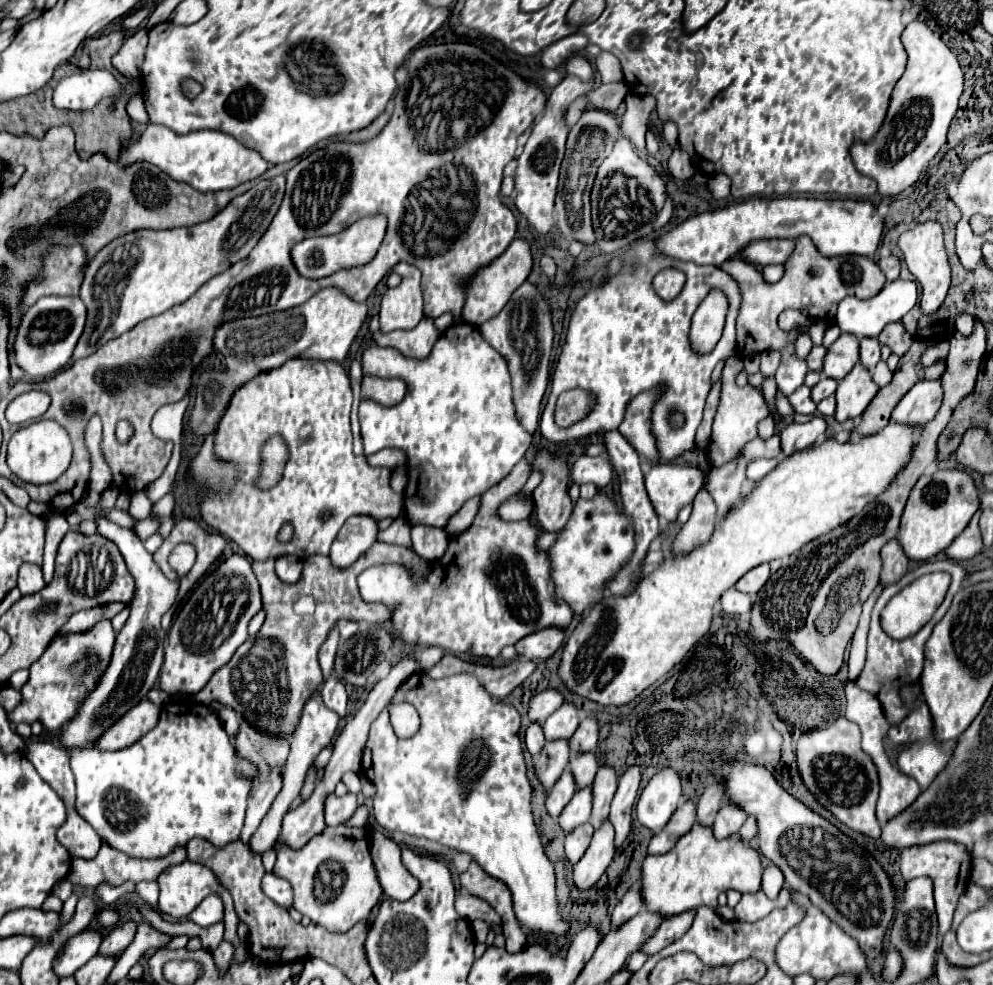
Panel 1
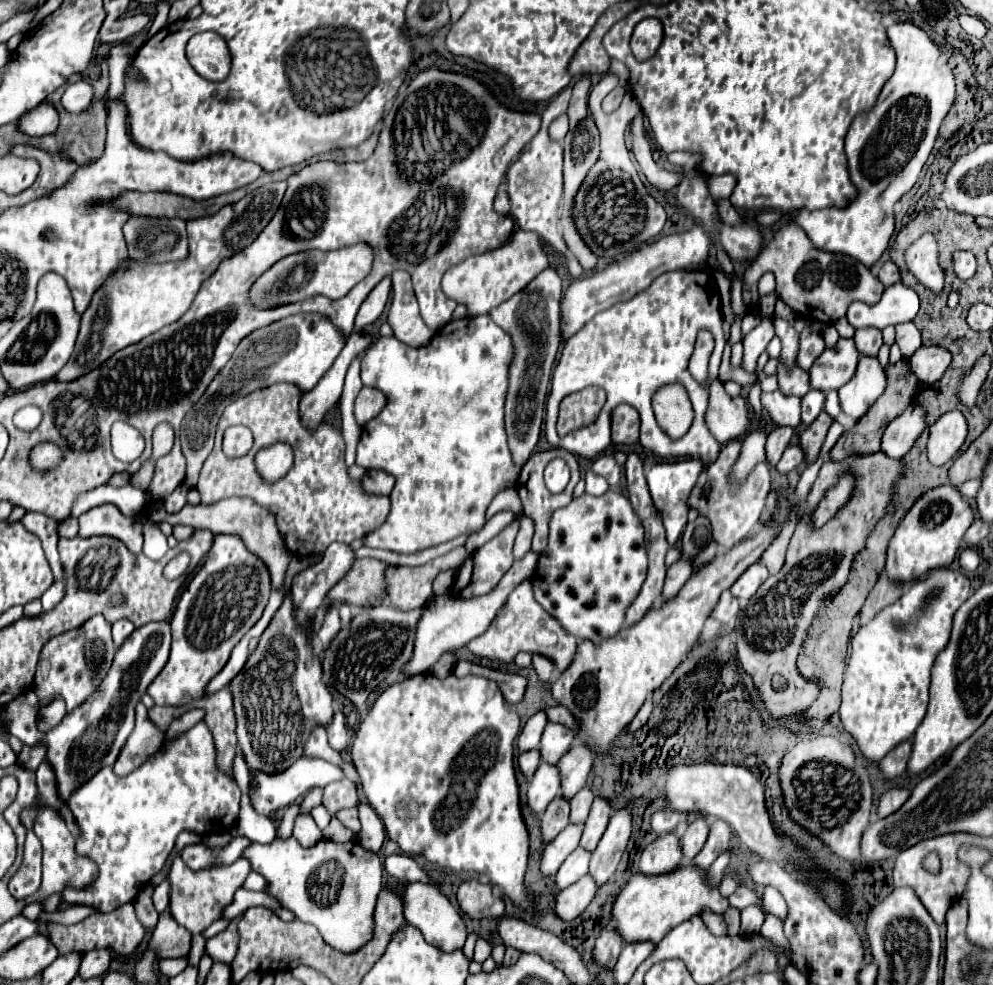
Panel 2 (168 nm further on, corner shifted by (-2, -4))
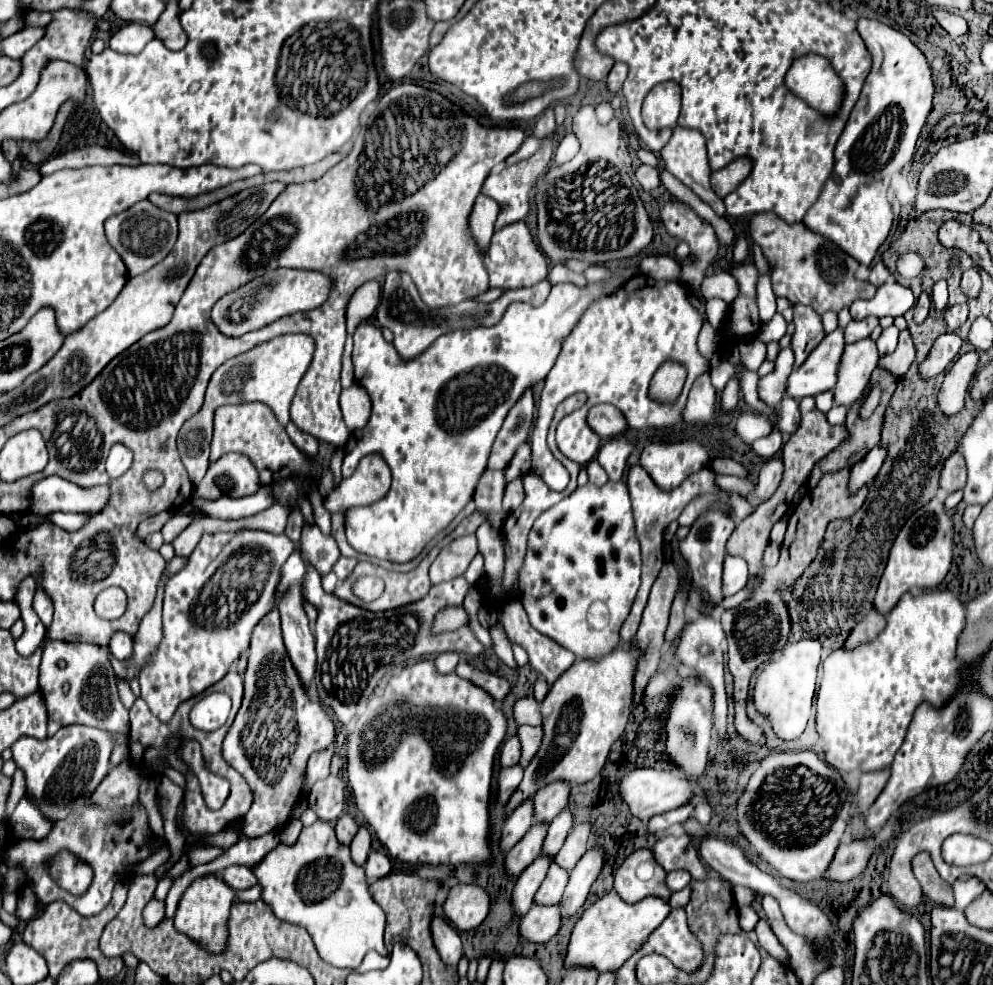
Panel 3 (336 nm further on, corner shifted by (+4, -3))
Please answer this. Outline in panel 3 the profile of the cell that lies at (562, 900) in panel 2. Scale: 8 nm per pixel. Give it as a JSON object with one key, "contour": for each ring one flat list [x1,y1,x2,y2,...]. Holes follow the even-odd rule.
{"contour":[[559,903,545,907,545,905,533,905,529,913,521,919,519,933,527,941,535,943,545,943,551,937,557,935,557,931,563,925,563,915]]}

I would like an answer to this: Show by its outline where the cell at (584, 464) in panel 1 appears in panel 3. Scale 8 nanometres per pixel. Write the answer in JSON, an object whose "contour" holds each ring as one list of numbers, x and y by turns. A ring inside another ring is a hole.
{"contour":[[625,437,609,439,599,447,597,461,607,471,609,481,619,481,621,479,623,469,625,469,625,461,627,461,627,457,633,449,635,447]]}

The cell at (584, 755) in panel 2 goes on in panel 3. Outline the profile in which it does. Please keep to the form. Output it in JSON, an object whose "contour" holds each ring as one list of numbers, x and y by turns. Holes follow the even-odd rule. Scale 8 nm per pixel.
{"contour":[[557,779,539,793,535,793,535,821,551,821,555,815,559,815,567,805,569,805,569,793,571,793,571,783]]}

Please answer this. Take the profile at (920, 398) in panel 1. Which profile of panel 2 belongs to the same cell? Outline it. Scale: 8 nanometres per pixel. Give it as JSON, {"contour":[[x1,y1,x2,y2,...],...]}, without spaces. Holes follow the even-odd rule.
{"contour":[[911,404,899,418,895,418,881,440,881,452,889,458,903,458,913,442,919,438,919,434,925,428,925,410,917,404]]}

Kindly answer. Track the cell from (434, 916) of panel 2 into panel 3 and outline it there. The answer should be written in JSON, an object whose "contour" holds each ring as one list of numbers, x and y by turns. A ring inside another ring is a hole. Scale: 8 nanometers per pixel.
{"contour":[[433,915,433,919,431,919,431,937,433,937,433,943,439,951,439,955,443,957,443,961,451,963,451,965,457,965,457,961,463,955,461,937,459,937,457,929,449,921,445,921,443,917]]}

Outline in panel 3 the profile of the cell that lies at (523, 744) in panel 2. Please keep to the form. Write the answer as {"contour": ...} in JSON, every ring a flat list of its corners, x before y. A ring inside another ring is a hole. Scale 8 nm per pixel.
{"contour":[[513,735,513,737,509,737,509,739,505,741,505,745,503,745,503,749,501,749,501,757,499,757,501,767,519,763,519,757,521,757,521,741,519,741,517,735]]}

